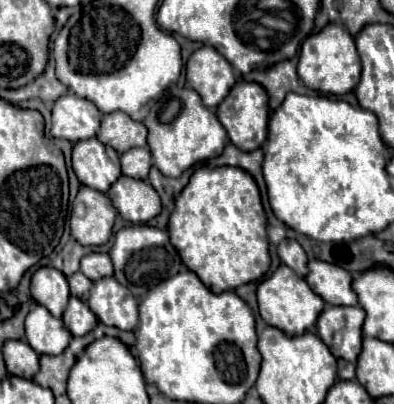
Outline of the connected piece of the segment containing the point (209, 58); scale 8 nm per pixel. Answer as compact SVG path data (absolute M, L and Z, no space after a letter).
M204 45L204 47L196 49L196 51L190 55L190 59L188 59L188 63L186 63L186 81L190 83L190 87L192 87L194 91L200 93L202 103L204 103L206 107L212 107L212 109L214 109L214 107L228 95L228 91L232 89L232 85L236 83L236 75L234 75L232 65L230 65L214 47Z

